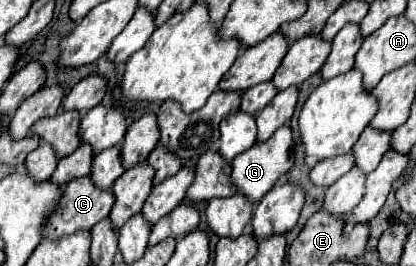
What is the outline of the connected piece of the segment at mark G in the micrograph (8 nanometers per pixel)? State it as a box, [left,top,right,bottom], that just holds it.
[233,125,293,203]

